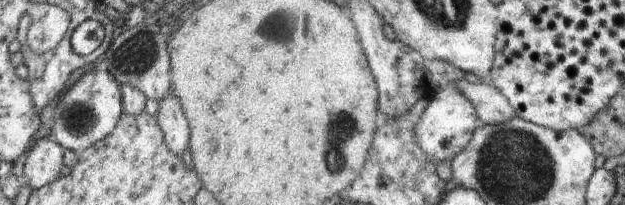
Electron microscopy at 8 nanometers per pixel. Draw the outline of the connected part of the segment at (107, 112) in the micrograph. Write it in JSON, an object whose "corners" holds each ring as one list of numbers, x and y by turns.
{"corners":[[108,70,84,73,69,90,59,94,54,102,58,102,60,115,51,117,50,138,64,149,75,153,109,136,124,113,120,85]]}

